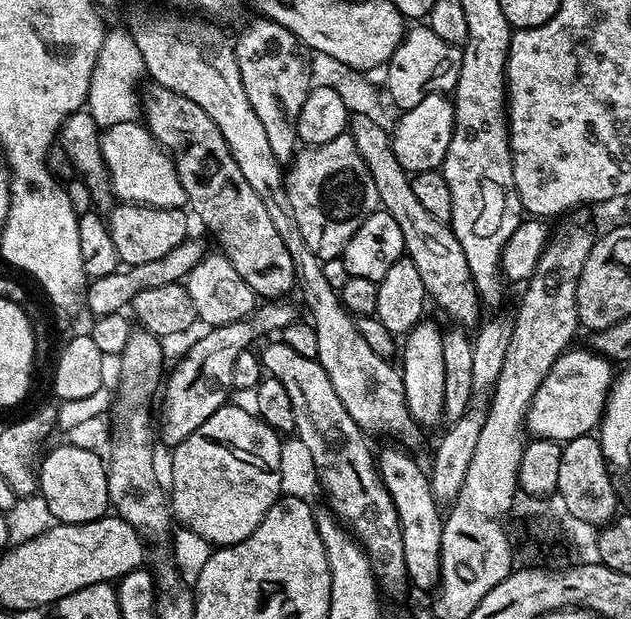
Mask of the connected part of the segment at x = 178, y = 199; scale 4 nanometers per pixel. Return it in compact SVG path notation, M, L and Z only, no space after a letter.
M139 120L105 128L100 146L113 194L121 202L152 205L155 209L179 209L187 202L188 196L186 191L182 191L175 160L168 150L153 139L152 132Z

